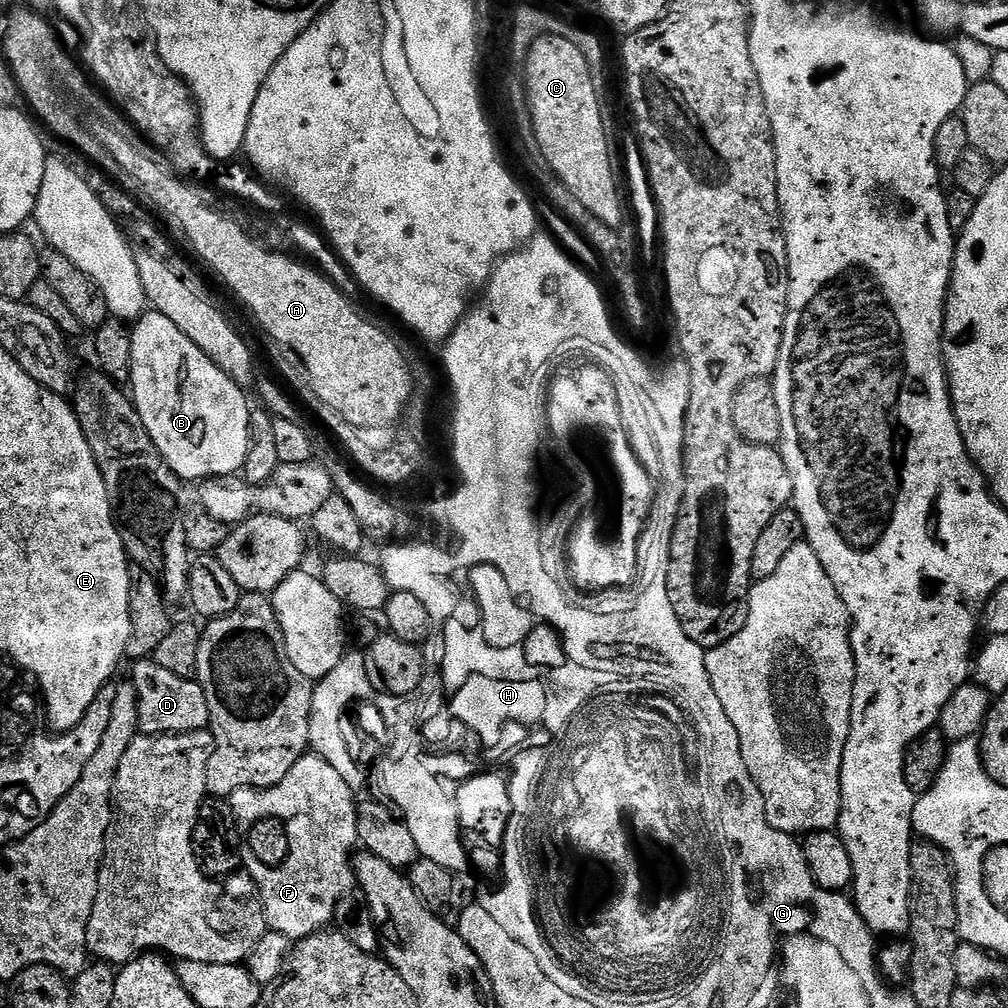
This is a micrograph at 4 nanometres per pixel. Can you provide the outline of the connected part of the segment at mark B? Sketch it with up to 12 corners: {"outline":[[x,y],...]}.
{"outline":[[170,318],[132,329],[130,399],[181,481],[239,473],[250,403]]}

